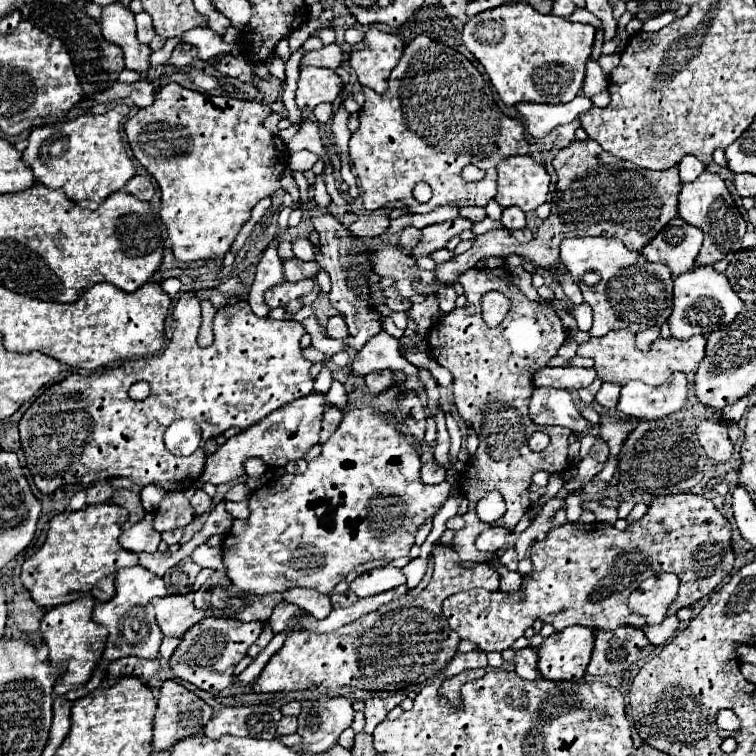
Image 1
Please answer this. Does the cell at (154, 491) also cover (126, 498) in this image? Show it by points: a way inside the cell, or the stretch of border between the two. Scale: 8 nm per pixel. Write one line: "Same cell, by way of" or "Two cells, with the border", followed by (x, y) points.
Two cells, with the border (140, 493), (142, 506), (144, 507), (144, 510), (147, 513)

